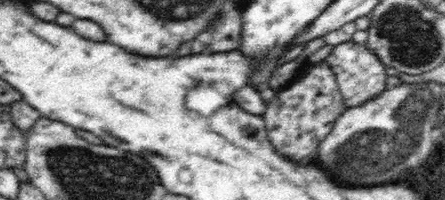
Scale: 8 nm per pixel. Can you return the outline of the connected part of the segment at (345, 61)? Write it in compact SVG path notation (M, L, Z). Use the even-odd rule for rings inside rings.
M353 40L337 45L338 46L334 46L334 50L332 50L332 53L325 59L325 61L330 67L332 67L332 71L334 71L334 75L336 75L337 86L342 94L346 108L360 106L363 102L374 100L376 96L380 96L380 94L386 90L387 75L385 65L382 64L377 56L368 49L366 45L356 44Z

